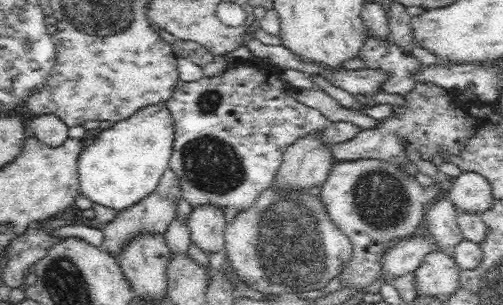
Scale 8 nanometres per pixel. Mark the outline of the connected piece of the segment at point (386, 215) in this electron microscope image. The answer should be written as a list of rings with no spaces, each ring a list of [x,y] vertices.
[[[374,158],[336,162],[321,189],[320,200],[324,202],[328,216],[352,242],[352,259],[346,265],[342,265],[338,278],[341,279],[342,288],[348,286],[358,289],[365,289],[378,279],[383,254],[400,240],[410,238],[422,223],[427,209],[445,194],[435,180],[430,187],[422,187],[414,176],[412,168],[404,169],[389,161]]]

